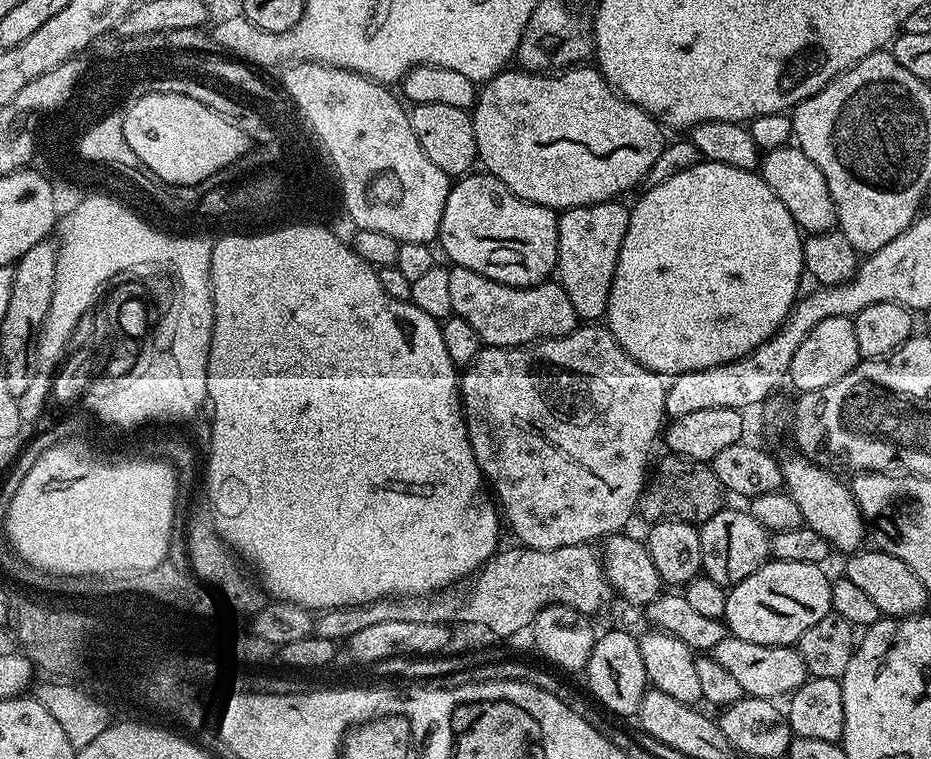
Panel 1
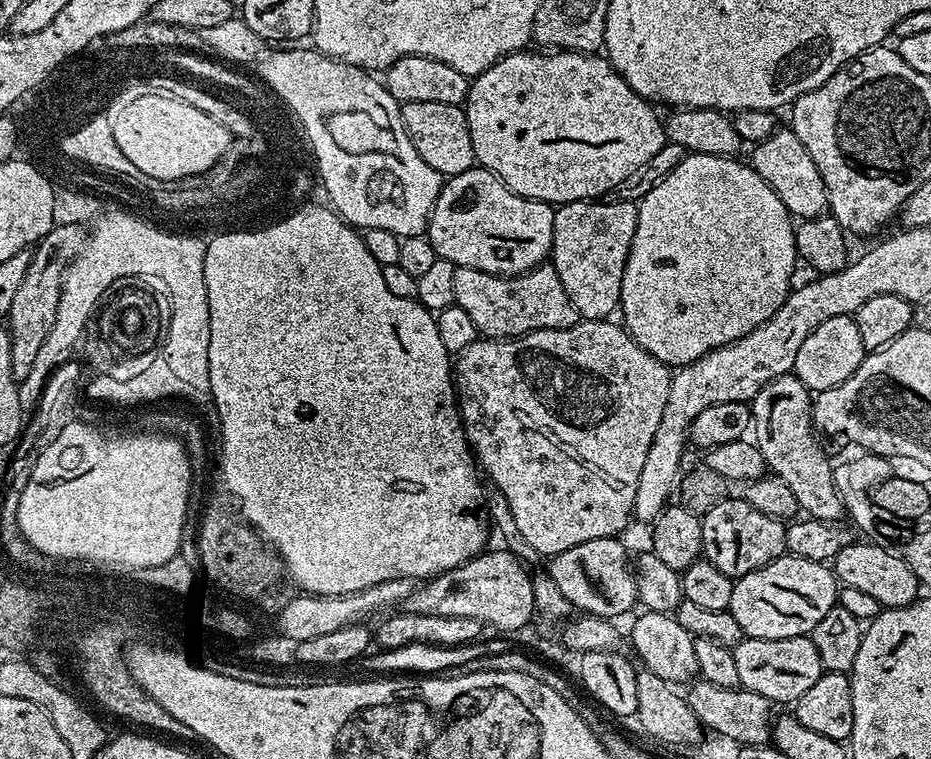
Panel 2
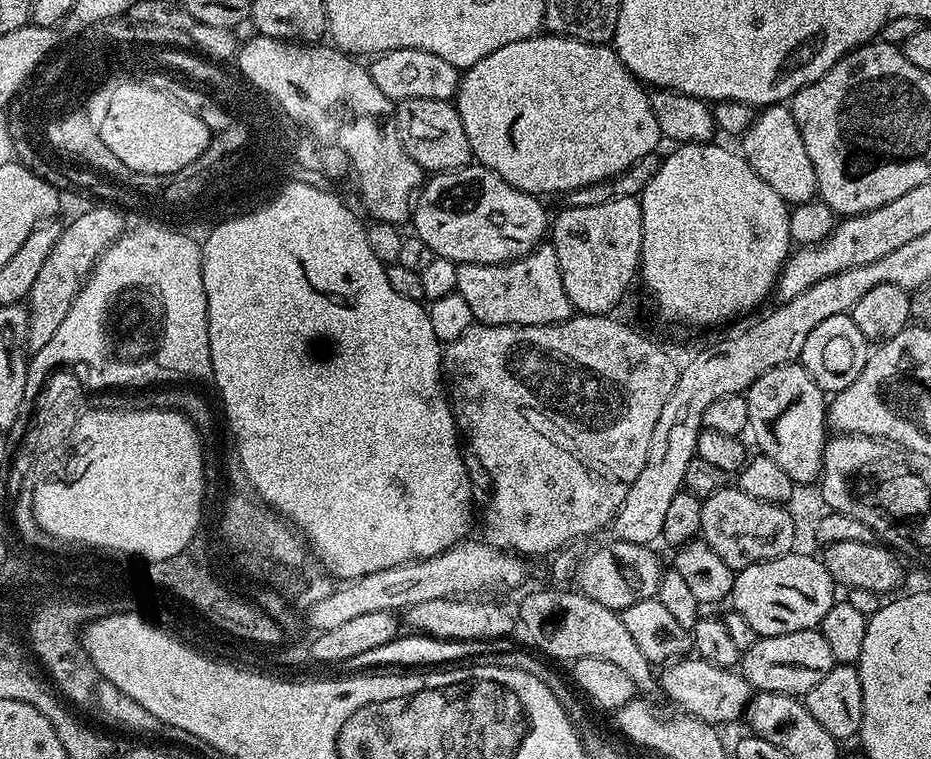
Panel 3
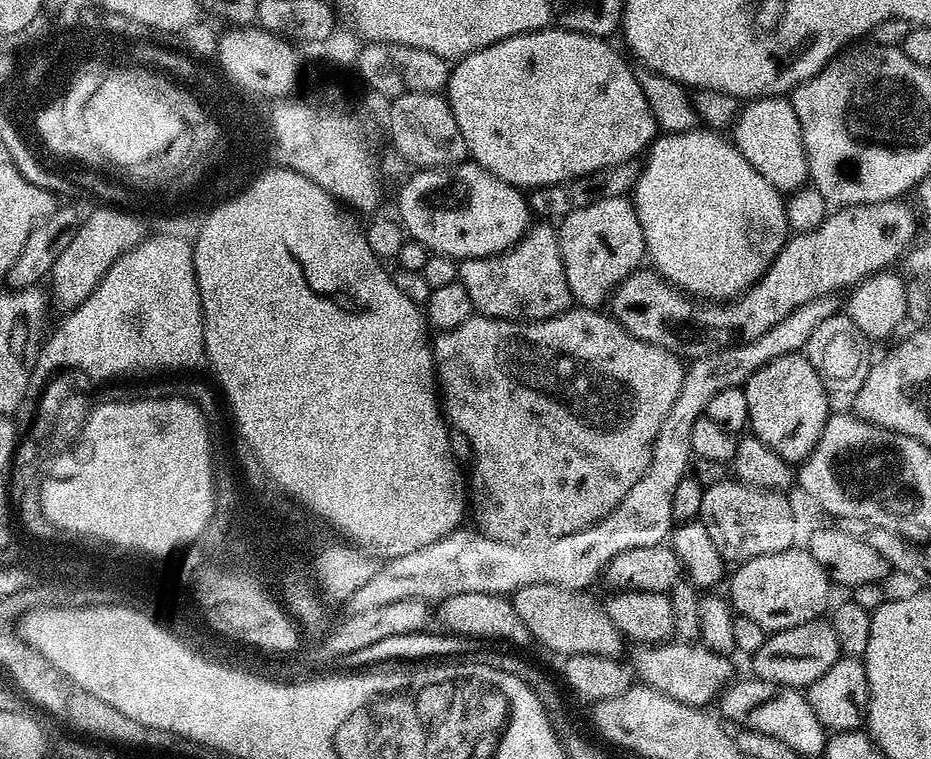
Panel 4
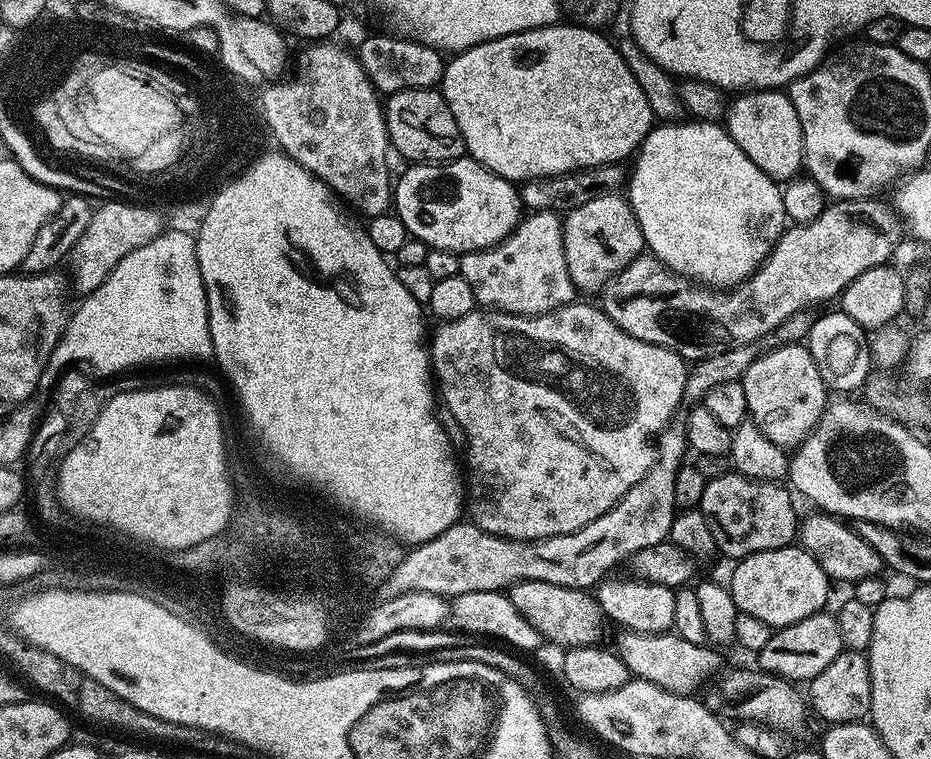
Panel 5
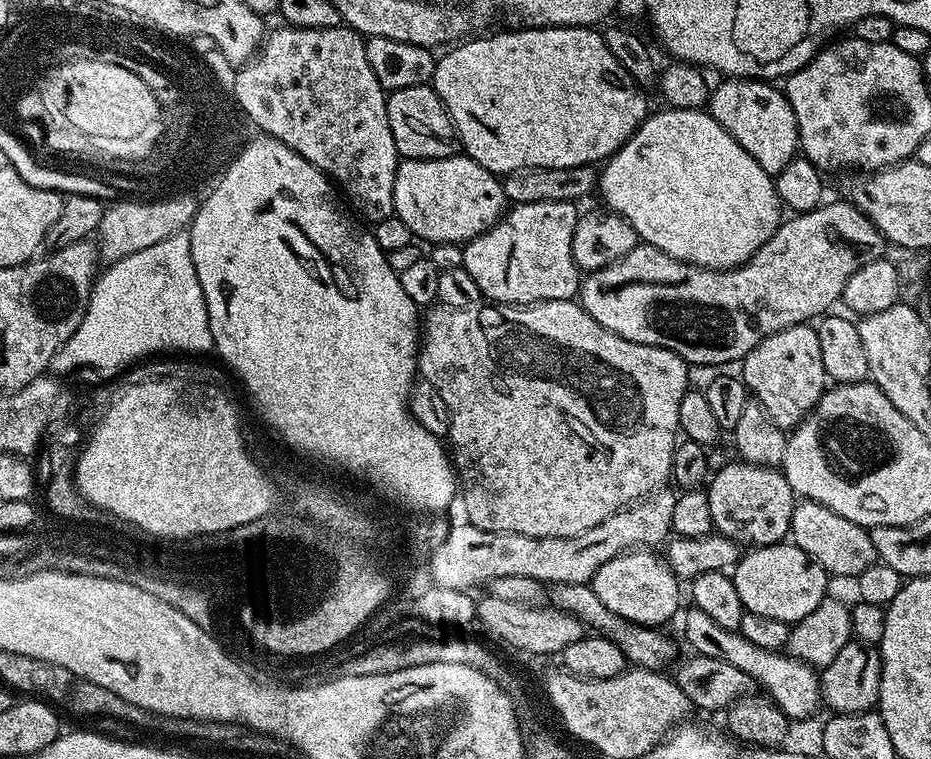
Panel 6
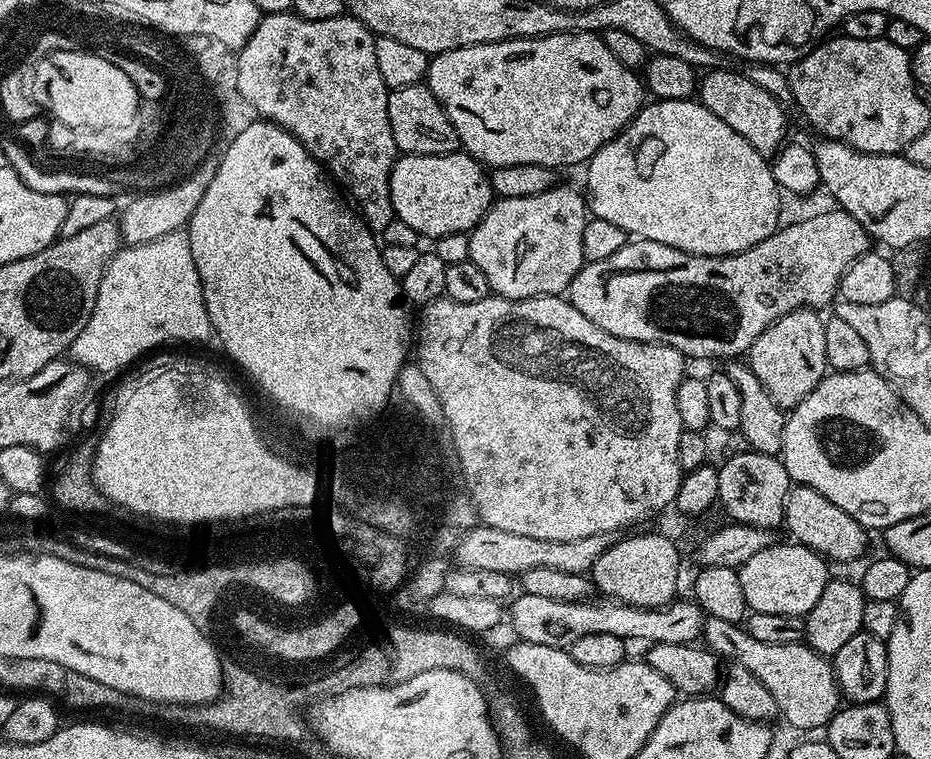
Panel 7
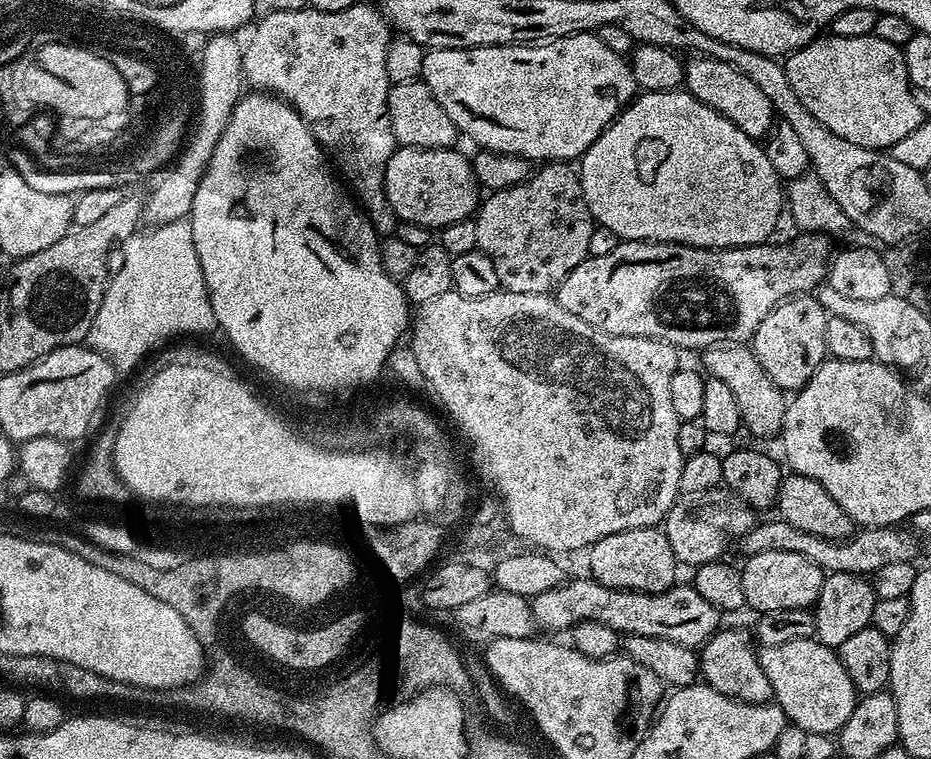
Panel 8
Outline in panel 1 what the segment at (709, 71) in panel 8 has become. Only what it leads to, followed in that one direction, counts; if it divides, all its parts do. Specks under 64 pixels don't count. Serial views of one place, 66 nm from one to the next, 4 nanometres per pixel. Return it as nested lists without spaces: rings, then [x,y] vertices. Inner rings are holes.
[[[795,146],[775,148],[764,152],[762,163],[758,168],[759,175],[764,177],[766,186],[778,194],[778,202],[790,210],[794,222],[805,233],[827,232],[836,224],[836,207],[828,189],[826,178],[822,178],[822,170],[806,158],[806,154]]]

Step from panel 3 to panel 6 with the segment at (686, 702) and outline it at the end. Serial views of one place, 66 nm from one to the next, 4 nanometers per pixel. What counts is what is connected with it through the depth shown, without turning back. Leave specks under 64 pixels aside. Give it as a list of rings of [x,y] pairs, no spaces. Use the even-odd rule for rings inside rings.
[[[591,583],[553,584],[547,589],[546,596],[553,607],[561,608],[563,612],[569,612],[571,616],[578,617],[589,629],[595,630],[599,633],[599,635],[606,637],[610,642],[614,642],[614,646],[618,646],[618,650],[622,650],[624,659],[629,665],[637,668],[664,670],[667,669],[667,664],[676,656],[675,642],[672,641],[670,637],[663,636],[663,631],[655,628],[645,628],[642,624],[632,624],[626,618],[622,618],[618,614],[614,614],[610,610],[606,610],[606,606],[602,606],[602,602],[598,598],[598,594],[594,594]]]

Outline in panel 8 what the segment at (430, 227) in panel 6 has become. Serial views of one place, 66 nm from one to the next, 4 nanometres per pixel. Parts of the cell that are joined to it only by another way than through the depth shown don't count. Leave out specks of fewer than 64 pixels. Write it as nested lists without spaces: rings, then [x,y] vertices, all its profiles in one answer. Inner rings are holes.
[[[397,147],[386,166],[383,195],[401,221],[443,230],[454,222],[469,219],[482,200],[482,189],[472,173],[471,159],[450,148]]]

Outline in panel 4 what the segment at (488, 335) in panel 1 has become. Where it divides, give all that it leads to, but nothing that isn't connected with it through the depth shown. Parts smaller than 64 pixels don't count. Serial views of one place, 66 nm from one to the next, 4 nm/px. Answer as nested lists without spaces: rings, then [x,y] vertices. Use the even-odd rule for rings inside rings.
[[[536,222],[517,244],[497,256],[479,256],[473,260],[462,260],[458,264],[458,283],[466,286],[466,294],[470,294],[473,309],[479,315],[493,316],[499,320],[549,320],[551,316],[561,316],[573,307],[574,301],[570,294],[570,282],[566,282],[566,270],[562,266],[560,253],[560,237],[551,223]]]

